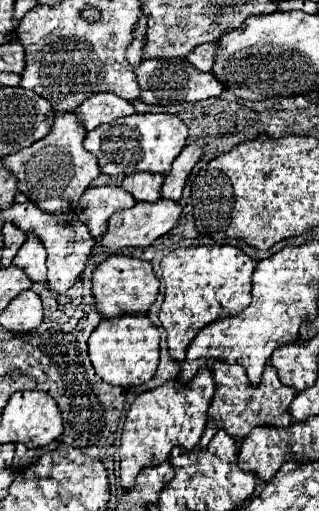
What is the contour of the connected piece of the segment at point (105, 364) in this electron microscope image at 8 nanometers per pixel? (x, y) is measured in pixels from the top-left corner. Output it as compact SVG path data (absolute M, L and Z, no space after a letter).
M147 315L103 319L89 337L89 359L95 367L95 373L109 385L135 387L147 383L159 365L159 331Z

